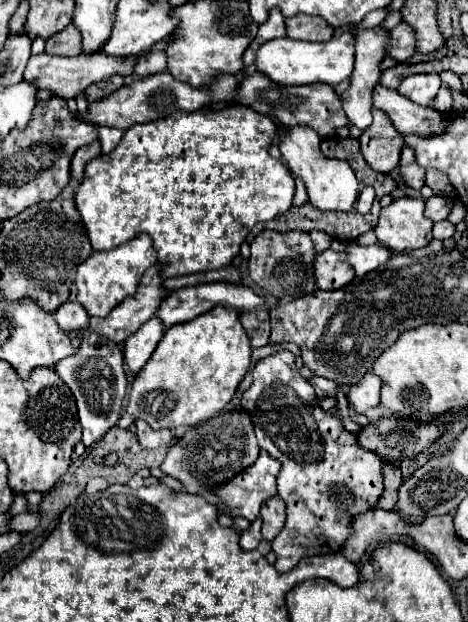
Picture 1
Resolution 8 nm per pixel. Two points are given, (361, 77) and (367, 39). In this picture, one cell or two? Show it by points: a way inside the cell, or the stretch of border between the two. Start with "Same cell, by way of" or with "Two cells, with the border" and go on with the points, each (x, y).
Same cell, by way of (370, 58)

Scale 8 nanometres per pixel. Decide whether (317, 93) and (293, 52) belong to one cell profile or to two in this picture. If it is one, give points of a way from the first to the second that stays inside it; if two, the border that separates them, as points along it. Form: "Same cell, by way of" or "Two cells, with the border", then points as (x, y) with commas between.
Two cells, with the border (257, 71), (268, 77), (269, 81), (280, 86), (296, 87), (325, 82), (335, 87)

